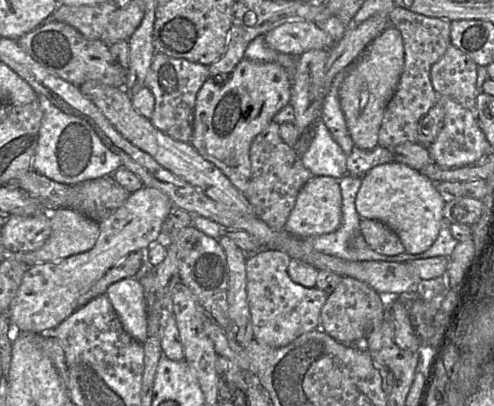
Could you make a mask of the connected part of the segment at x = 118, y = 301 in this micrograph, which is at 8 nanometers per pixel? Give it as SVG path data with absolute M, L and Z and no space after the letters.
M135 278L111 284L106 294L125 331L143 344L148 338L146 301L143 286Z

